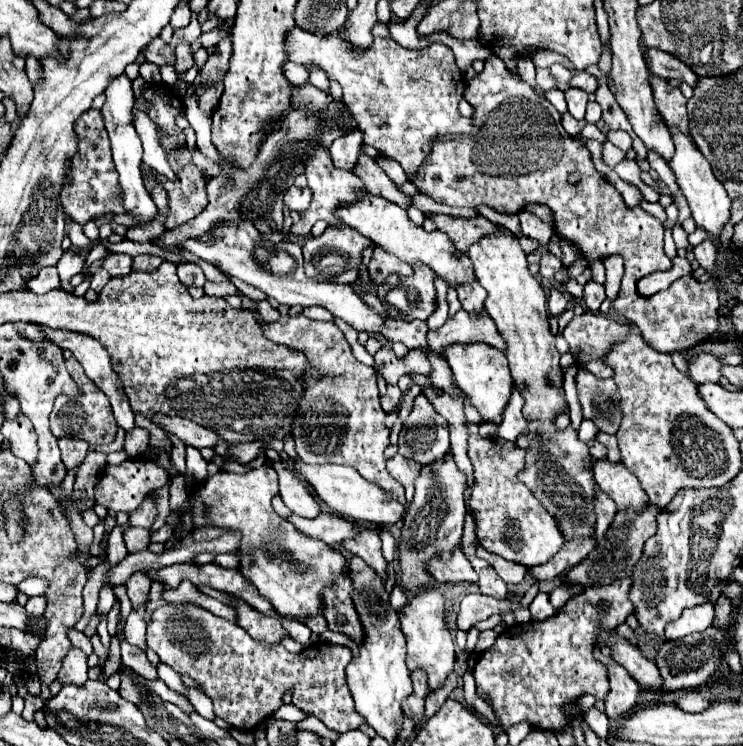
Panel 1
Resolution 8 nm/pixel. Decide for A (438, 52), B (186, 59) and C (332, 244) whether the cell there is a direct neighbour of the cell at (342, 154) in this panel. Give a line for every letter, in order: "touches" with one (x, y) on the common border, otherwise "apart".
A: touches (362, 134)
B: apart
C: apart

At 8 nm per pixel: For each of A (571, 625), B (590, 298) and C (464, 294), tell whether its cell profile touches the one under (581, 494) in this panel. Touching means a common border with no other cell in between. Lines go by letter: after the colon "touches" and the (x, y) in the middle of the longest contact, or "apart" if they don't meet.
A: apart
B: apart
C: touches (486, 294)

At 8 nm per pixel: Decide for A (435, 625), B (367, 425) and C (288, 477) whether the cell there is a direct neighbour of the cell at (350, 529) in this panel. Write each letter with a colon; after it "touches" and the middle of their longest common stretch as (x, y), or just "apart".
A: apart
B: apart
C: touches (308, 517)

